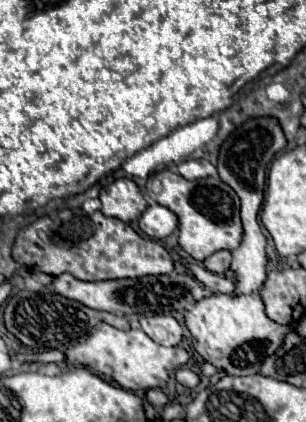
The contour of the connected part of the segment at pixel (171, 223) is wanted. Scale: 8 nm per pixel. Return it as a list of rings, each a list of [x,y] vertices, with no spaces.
[[[153,204],[141,214],[139,228],[149,238],[161,240],[161,238],[167,238],[177,228],[177,216],[169,208],[161,204]]]

